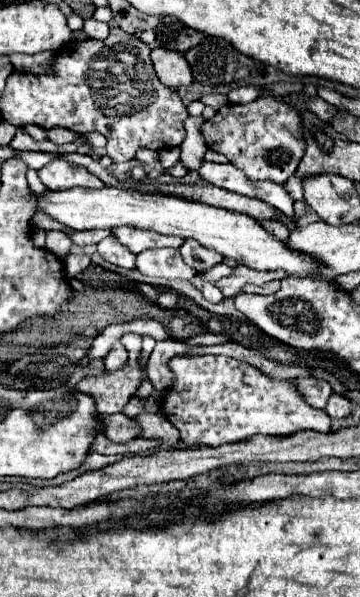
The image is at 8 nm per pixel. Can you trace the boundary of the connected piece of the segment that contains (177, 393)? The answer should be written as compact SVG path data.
M174 356L168 362L174 382L164 390L160 412L180 430L186 446L222 446L254 434L288 436L298 430L330 432L330 416L312 408L292 380L266 378L258 368L228 356Z

